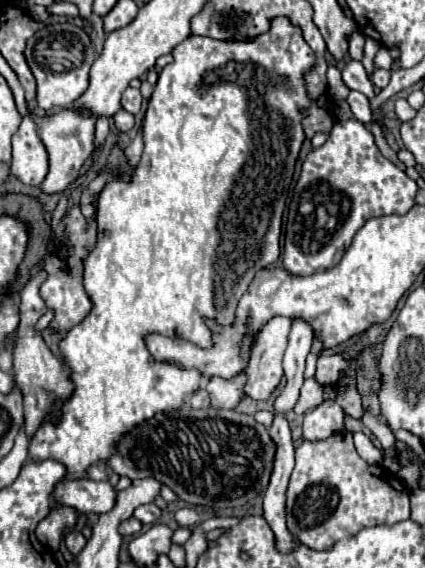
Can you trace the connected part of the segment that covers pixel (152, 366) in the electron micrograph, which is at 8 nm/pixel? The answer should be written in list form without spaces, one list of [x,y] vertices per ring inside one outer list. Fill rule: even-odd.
[[[275,17],[271,21],[269,31],[253,37],[253,41],[217,41],[211,37],[189,35],[183,43],[179,43],[173,49],[173,57],[175,61],[165,65],[163,71],[159,73],[159,81],[149,99],[149,107],[143,119],[145,149],[143,149],[139,165],[133,169],[129,181],[123,181],[121,177],[113,177],[105,183],[103,191],[99,193],[97,243],[89,251],[89,255],[83,259],[83,287],[93,307],[89,315],[85,317],[85,321],[69,329],[59,341],[59,351],[61,351],[65,367],[69,369],[69,379],[73,381],[75,389],[65,401],[55,403],[55,411],[59,411],[59,419],[51,421],[51,417],[45,415],[41,429],[37,429],[37,433],[33,433],[29,441],[31,461],[53,459],[65,465],[67,473],[63,481],[87,479],[87,469],[91,465],[107,463],[109,457],[113,457],[117,443],[121,441],[121,437],[125,437],[125,433],[145,423],[155,413],[181,409],[185,405],[183,399],[193,395],[201,387],[199,369],[181,369],[167,361],[153,361],[153,357],[149,357],[149,349],[145,349],[145,337],[153,333],[161,333],[165,337],[181,337],[183,341],[191,341],[199,345],[201,349],[209,349],[209,345],[213,345],[213,333],[209,325],[205,325],[205,321],[213,317],[217,325],[233,325],[237,301],[241,299],[241,295],[247,291],[249,283],[253,281],[257,267],[265,269],[267,265],[279,259],[279,237],[281,237],[283,209],[285,209],[287,179],[293,179],[295,161],[305,141],[305,131],[301,129],[301,117],[305,117],[305,105],[309,105],[309,91],[305,89],[305,73],[309,73],[309,69],[313,69],[313,65],[317,63],[313,49],[309,49],[307,41],[303,39],[301,29],[297,29],[297,25],[289,21],[289,17]]]

